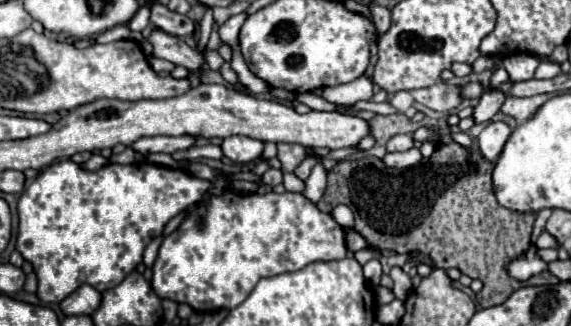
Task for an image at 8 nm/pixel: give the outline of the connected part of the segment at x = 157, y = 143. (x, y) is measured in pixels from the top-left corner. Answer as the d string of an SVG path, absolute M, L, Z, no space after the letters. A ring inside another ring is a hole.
M179 135L179 137L143 137L135 141L131 147L143 155L147 153L175 153L193 147L197 137L193 135Z

